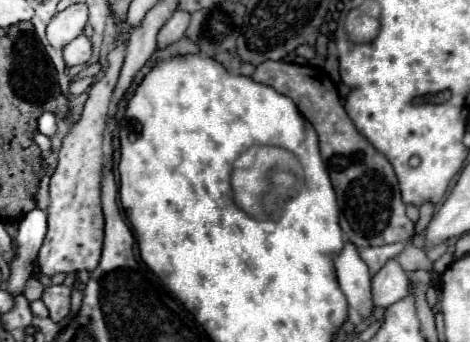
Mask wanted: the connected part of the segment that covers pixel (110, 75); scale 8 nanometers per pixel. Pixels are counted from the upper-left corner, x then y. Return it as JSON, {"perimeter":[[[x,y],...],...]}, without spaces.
{"perimeter":[[[122,37],[106,55],[106,69],[88,89],[88,101],[84,103],[78,123],[70,127],[62,139],[58,151],[58,165],[50,177],[50,207],[48,207],[48,233],[38,251],[38,269],[44,275],[54,273],[78,273],[94,271],[102,253],[104,215],[102,215],[102,171],[104,171],[104,131],[108,123],[108,109],[112,93],[124,63],[126,43]]]}

